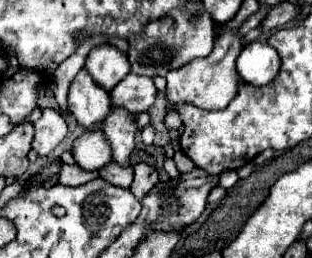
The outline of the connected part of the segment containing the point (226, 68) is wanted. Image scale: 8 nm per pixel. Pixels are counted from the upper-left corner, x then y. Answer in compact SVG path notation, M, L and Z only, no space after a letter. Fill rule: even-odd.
M217 26L217 36L215 36L215 50L207 58L193 60L191 64L169 72L167 78L167 110L177 110L181 104L193 104L201 110L223 110L227 104L237 96L237 84L241 82L235 60L241 52L241 38L237 36L237 30L221 32L223 26Z

